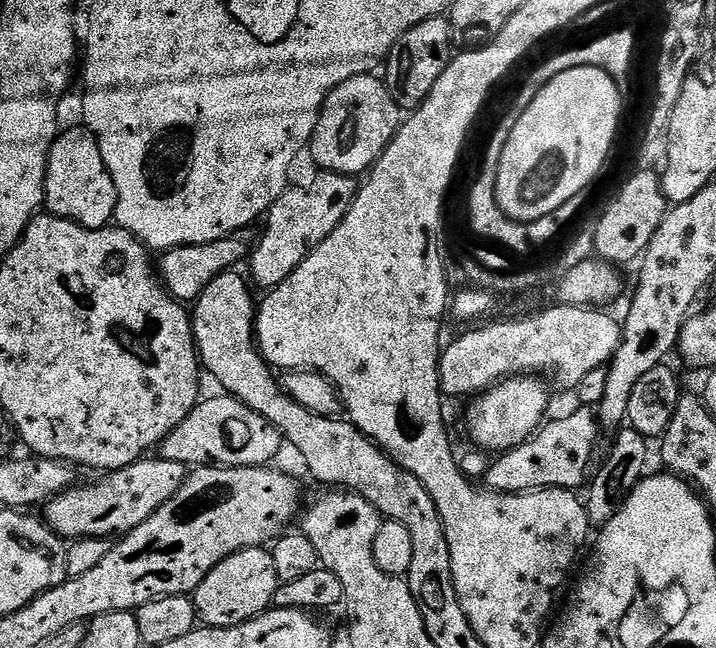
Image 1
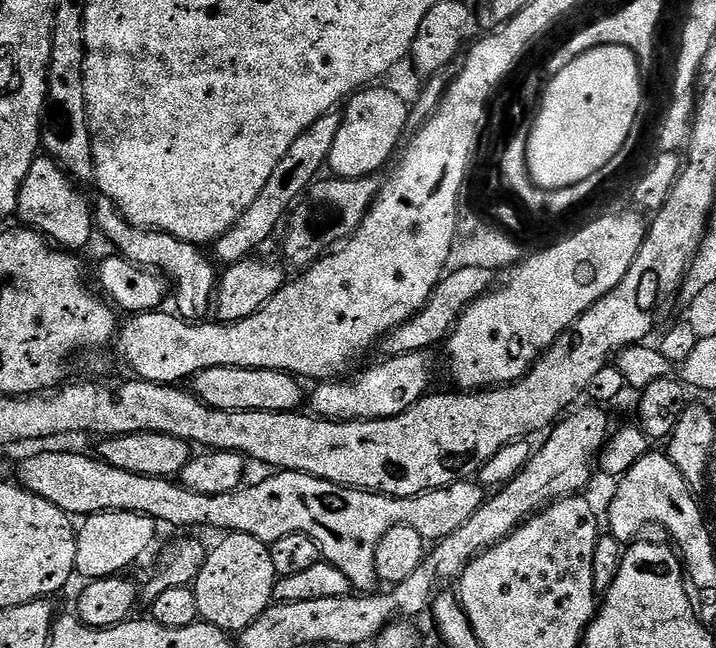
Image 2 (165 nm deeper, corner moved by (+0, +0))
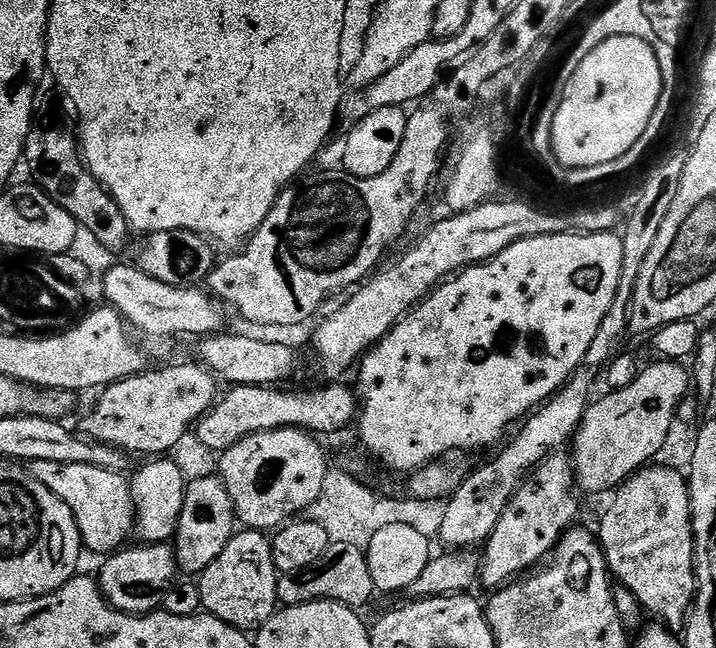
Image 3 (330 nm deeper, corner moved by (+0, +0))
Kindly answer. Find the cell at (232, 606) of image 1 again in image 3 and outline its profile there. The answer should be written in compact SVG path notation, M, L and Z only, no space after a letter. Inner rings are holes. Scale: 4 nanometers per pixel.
M260 530L237 531L222 554L198 576L203 611L241 630L259 629L278 610L277 575L271 539Z

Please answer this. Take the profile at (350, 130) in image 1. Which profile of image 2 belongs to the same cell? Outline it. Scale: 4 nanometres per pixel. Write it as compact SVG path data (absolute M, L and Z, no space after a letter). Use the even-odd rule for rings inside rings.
M369 86L353 95L343 105L339 134L328 155L327 167L331 175L342 180L362 180L377 175L376 171L397 155L404 136L404 127L410 124L410 104L388 88Z

